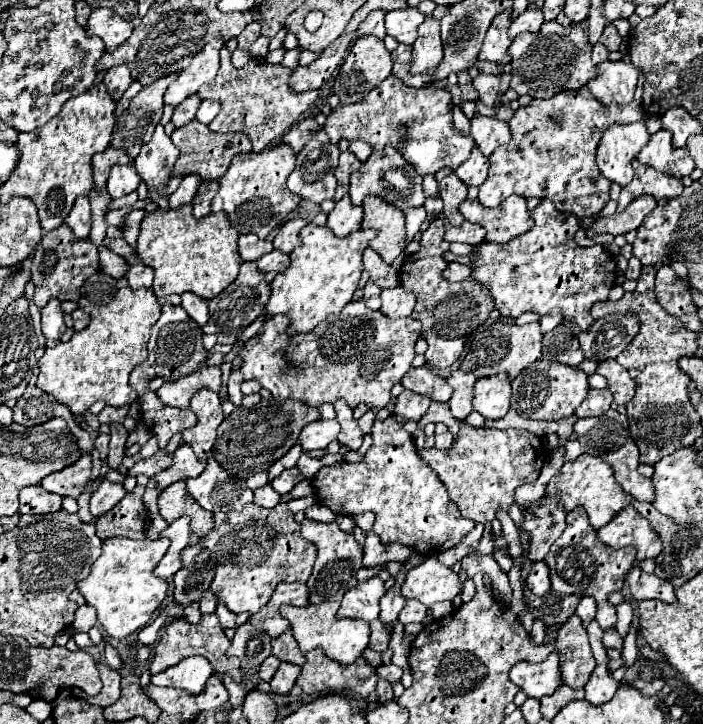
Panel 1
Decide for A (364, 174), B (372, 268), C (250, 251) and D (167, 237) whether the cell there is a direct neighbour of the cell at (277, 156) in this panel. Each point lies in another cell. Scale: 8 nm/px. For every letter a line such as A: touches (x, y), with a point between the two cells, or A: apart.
A: apart
B: apart
C: touches (254, 234)
D: touches (228, 220)

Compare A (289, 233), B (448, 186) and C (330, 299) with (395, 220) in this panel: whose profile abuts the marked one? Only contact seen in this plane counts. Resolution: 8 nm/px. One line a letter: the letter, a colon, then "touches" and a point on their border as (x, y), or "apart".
A: apart
B: apart
C: touches (370, 228)

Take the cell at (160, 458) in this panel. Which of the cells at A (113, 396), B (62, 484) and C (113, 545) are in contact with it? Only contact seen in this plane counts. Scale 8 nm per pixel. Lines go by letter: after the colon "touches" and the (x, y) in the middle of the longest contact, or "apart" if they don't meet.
A: apart
B: apart
C: apart

